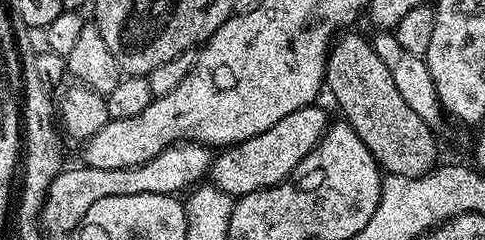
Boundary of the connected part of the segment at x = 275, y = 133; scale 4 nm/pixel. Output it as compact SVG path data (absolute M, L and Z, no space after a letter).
M320 106L294 110L294 114L286 114L286 118L274 122L270 130L262 130L262 134L254 134L254 138L246 138L240 144L225 147L221 151L224 153L213 159L210 183L233 198L280 184L296 169L298 162L310 154L310 150L324 137L329 127L330 119Z

